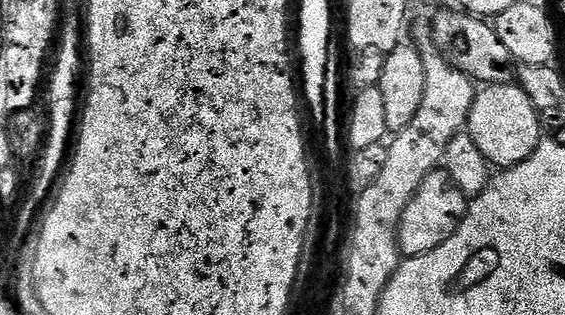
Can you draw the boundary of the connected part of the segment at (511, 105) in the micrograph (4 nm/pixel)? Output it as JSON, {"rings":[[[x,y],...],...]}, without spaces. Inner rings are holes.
{"rings":[[[520,85],[486,86],[474,95],[474,103],[470,109],[468,136],[474,146],[486,157],[494,168],[519,166],[543,141],[540,111],[522,90]]]}

